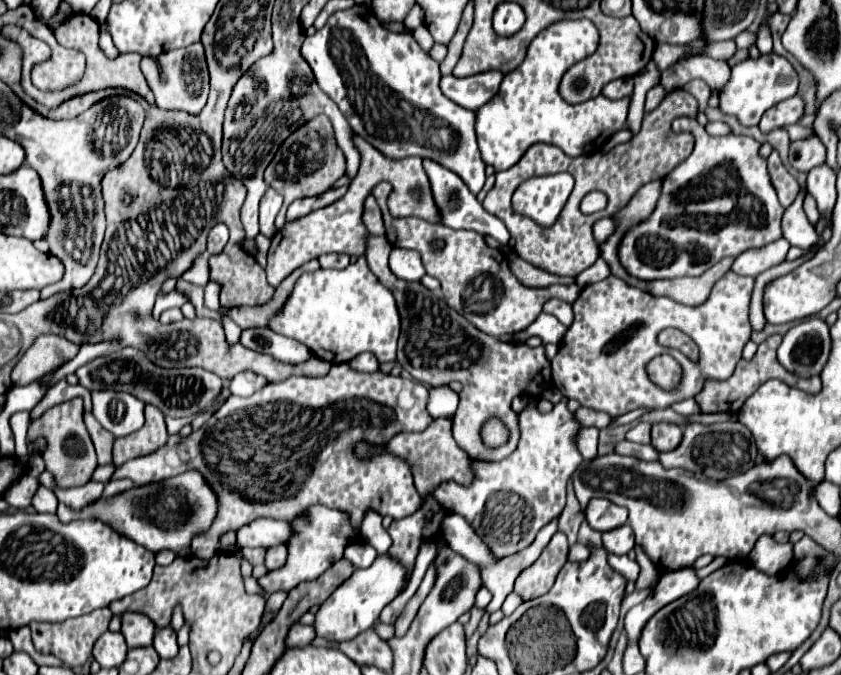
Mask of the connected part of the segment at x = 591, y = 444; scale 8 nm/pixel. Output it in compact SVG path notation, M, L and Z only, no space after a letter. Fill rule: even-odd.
M582 428L582 434L578 434L578 448L580 448L580 454L586 462L590 462L598 456L596 446L598 446L598 430L596 428Z

